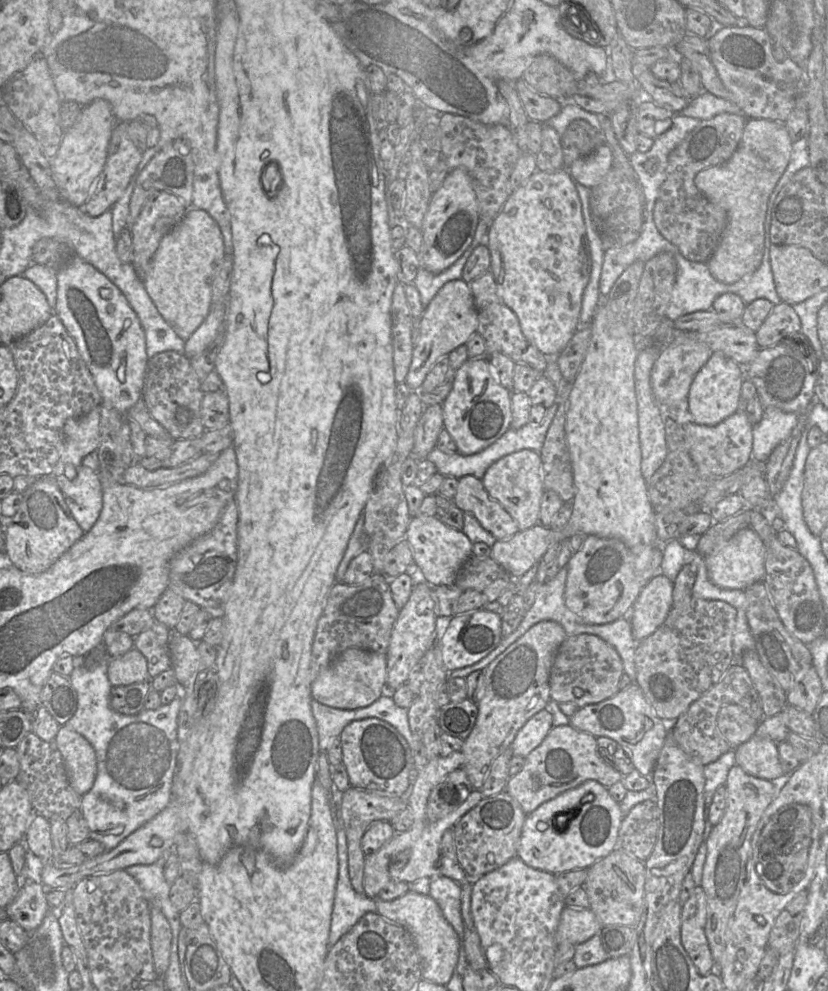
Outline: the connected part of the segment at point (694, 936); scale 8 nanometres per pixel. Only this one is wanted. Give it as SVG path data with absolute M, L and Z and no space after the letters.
M697 885L682 905L681 941L693 964L701 975L712 971L713 960L705 935L707 899L701 885Z

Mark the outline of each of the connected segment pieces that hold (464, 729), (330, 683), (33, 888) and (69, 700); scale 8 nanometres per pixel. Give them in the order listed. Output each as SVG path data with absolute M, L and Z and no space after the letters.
M473 701L449 702L438 709L438 725L442 732L464 740L473 729L477 716L478 708Z
M348 648L324 668L311 684L312 699L338 709L358 709L376 701L386 691L386 654Z
M27 880L5 908L8 919L16 922L27 933L34 931L51 909L45 898L46 889L44 885Z
M52 672L41 692L42 705L64 725L75 713L77 695L69 677Z

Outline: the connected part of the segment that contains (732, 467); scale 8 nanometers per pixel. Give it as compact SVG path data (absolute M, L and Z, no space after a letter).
M741 402L740 409L727 419L715 426L700 425L686 416L682 420L687 449L690 457L696 465L699 473L705 478L722 478L746 466L752 459L753 450L753 429L754 426L749 422L746 415L746 403Z

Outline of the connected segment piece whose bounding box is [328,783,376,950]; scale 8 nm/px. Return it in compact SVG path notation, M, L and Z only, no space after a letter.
M332 784L334 802L333 821L336 832L338 875L335 897L331 913L330 931L328 937L328 950L346 934L366 913L376 912L375 900L363 893L357 893L348 874L347 837L344 824L340 816L342 792Z

